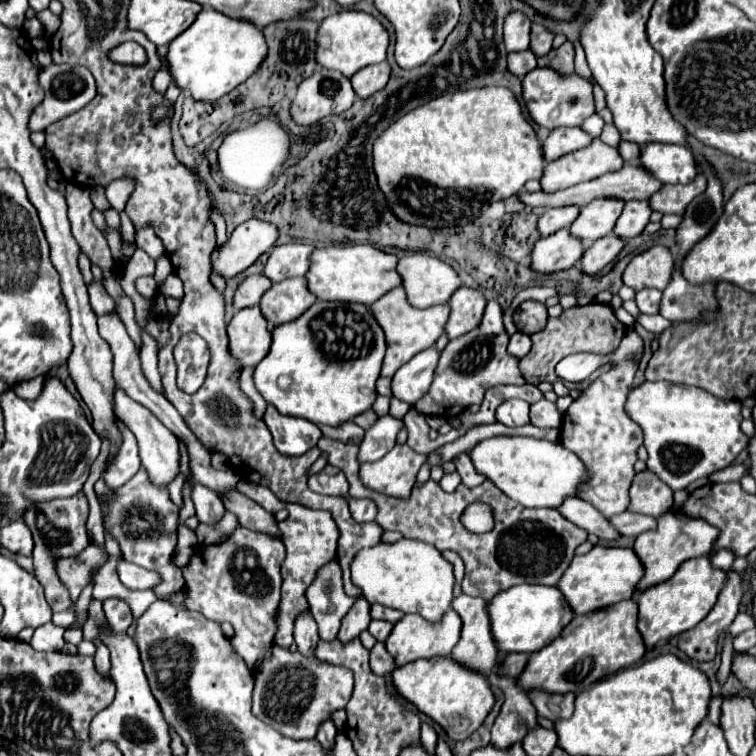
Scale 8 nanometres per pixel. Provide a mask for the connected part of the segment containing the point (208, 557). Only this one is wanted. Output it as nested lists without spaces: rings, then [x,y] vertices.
[[[238,528],[218,546],[198,548],[188,566],[182,568],[186,580],[186,608],[198,610],[212,622],[230,622],[234,628],[234,648],[250,670],[264,660],[266,650],[274,644],[278,630],[282,562],[286,548],[272,534]]]

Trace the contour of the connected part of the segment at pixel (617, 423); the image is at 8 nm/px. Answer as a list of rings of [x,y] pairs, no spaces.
[[[628,330],[620,346],[606,356],[608,362],[612,364],[610,372],[596,378],[584,390],[584,394],[570,404],[564,416],[560,442],[568,450],[572,450],[588,466],[588,470],[592,470],[592,482],[584,486],[584,494],[580,494],[580,498],[598,508],[606,518],[618,516],[626,512],[630,506],[628,488],[632,482],[632,458],[638,458],[636,450],[642,444],[642,430],[640,426],[636,426],[636,422],[632,422],[626,416],[624,402],[628,396],[628,388],[632,388],[632,380],[642,356],[644,356],[644,340],[634,330]]]

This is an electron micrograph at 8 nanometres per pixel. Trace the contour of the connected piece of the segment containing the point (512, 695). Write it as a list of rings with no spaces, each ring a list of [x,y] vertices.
[[[494,670],[488,682],[502,688],[506,696],[502,710],[492,726],[492,742],[498,748],[508,748],[512,742],[520,742],[530,728],[538,726],[538,714],[526,694],[514,686],[514,678],[496,678]]]

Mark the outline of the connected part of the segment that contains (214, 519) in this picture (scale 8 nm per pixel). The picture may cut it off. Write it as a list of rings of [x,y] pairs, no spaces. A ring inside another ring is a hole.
[[[194,484],[192,500],[194,500],[194,506],[196,506],[196,518],[198,518],[200,524],[214,526],[224,516],[222,502],[220,502],[220,498],[214,490],[200,486],[200,484]]]

